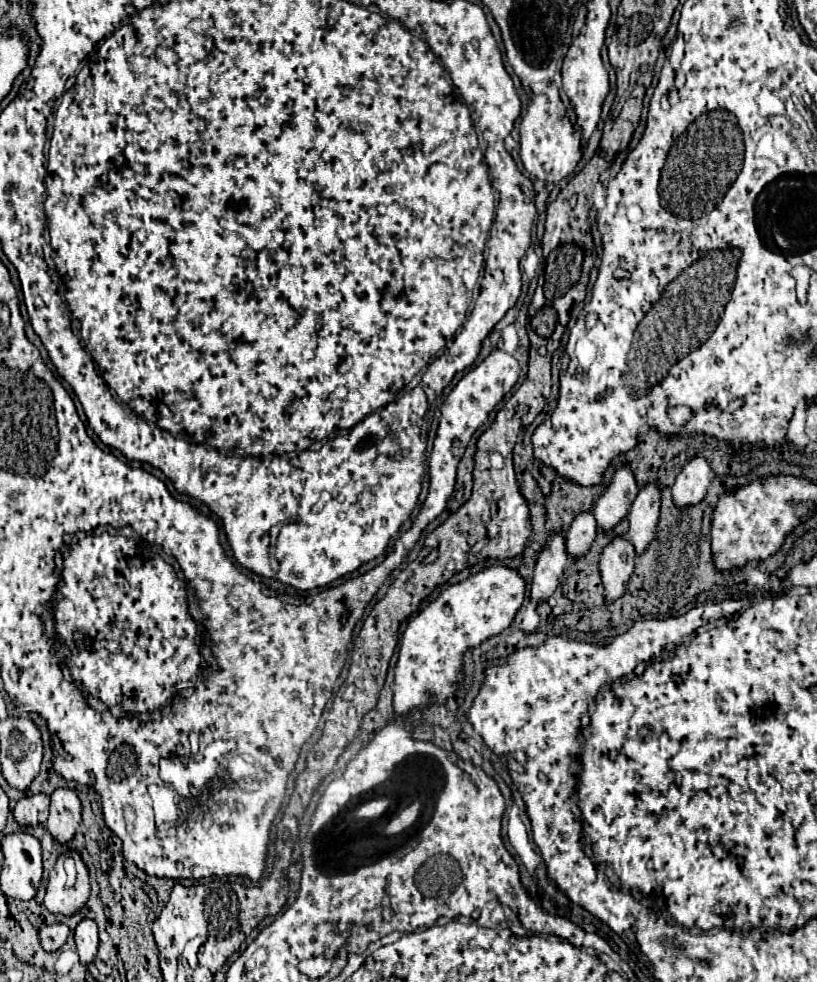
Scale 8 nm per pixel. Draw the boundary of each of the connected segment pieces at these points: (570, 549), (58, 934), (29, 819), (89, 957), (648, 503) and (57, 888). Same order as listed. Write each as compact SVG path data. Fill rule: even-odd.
M581 512L565 534L565 552L571 558L583 558L589 552L595 534L597 534L597 522L593 512Z
M53 924L53 926L43 926L39 930L39 936L41 936L41 946L45 952L57 952L65 942L67 942L67 936L69 936L69 928L63 926L63 924Z
M35 794L35 796L23 796L15 810L15 822L19 826L39 826L47 820L49 814L49 796L45 794Z
M85 918L79 922L79 926L75 930L75 944L77 944L77 952L79 952L79 962L83 966L93 964L97 958L97 946L99 946L97 924L93 920Z
M649 484L639 490L631 510L629 510L629 540L635 546L637 556L645 552L649 542L655 536L657 518L659 518L659 504L661 504L661 492L657 486Z
M67 852L57 860L55 872L49 878L47 884L47 894L45 894L45 908L51 914L61 914L61 916L75 916L81 912L81 908L89 900L89 872L77 852ZM71 856L75 860L77 876L73 884L67 884L67 874L63 868L65 858Z

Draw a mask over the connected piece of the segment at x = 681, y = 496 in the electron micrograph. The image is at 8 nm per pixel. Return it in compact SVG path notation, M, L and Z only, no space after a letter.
M693 458L689 464L685 464L683 470L677 474L677 480L673 486L675 506L685 508L685 506L699 504L707 494L711 478L713 478L713 472L705 458Z

